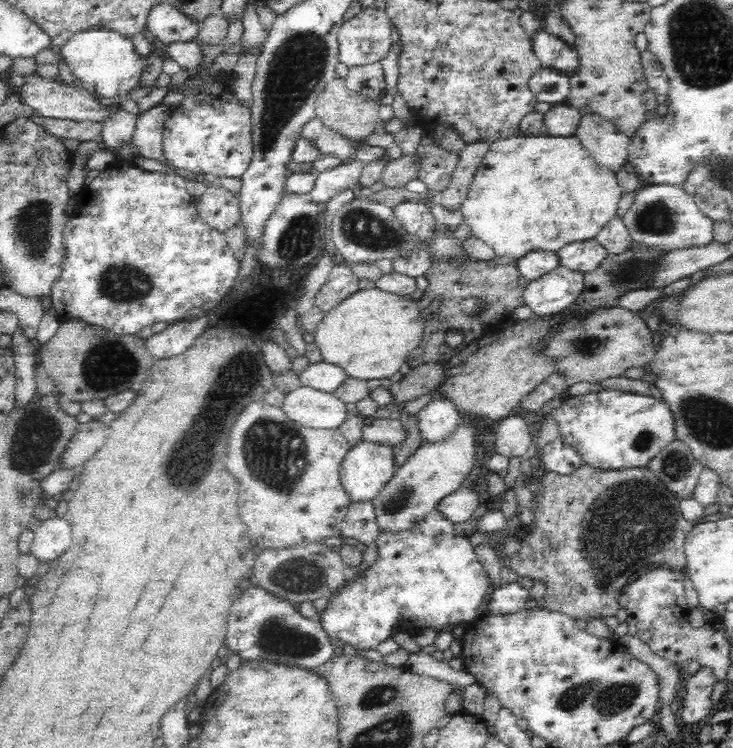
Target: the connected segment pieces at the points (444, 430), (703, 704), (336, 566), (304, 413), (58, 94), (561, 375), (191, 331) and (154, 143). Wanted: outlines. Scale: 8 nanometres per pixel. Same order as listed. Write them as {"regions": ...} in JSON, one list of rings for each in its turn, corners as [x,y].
{"regions":[[[[436,394],[422,410],[420,410],[420,430],[424,442],[436,442],[444,438],[462,416],[458,404],[448,394]]],[[[702,668],[696,676],[686,678],[686,696],[682,698],[680,706],[680,726],[692,726],[696,722],[702,722],[706,716],[714,714],[714,704],[710,702],[712,696],[712,686],[716,684],[714,676],[710,670]]],[[[298,542],[290,548],[266,548],[260,556],[256,556],[254,566],[254,588],[260,588],[276,600],[288,604],[302,604],[314,602],[320,598],[328,598],[344,578],[346,564],[342,562],[340,554],[332,552],[324,542]]],[[[298,386],[288,392],[282,410],[290,420],[316,430],[338,430],[348,416],[346,404],[336,394],[310,386]]],[[[32,74],[26,78],[26,82],[16,90],[20,96],[22,104],[32,108],[36,116],[40,118],[54,118],[54,120],[92,120],[92,122],[104,122],[108,118],[108,110],[96,102],[94,96],[88,96],[82,92],[78,86],[66,86],[66,84],[56,84],[46,80],[44,76]]],[[[626,308],[610,310],[610,312],[598,312],[596,316],[588,318],[586,326],[564,326],[556,338],[550,342],[550,354],[560,358],[560,366],[556,374],[552,374],[548,380],[544,380],[528,398],[522,400],[520,408],[524,412],[538,412],[542,420],[542,428],[534,436],[534,444],[540,452],[556,440],[556,430],[552,424],[546,420],[546,410],[558,402],[560,398],[566,396],[566,390],[574,386],[576,382],[592,382],[610,376],[622,376],[626,368],[644,368],[648,362],[654,358],[656,348],[654,348],[654,334],[650,332],[646,320],[638,316],[638,312],[630,312]]],[[[198,316],[196,320],[184,320],[184,322],[176,322],[174,326],[170,326],[168,330],[152,336],[146,346],[148,352],[158,360],[168,360],[174,356],[182,356],[184,352],[188,352],[196,340],[206,332],[206,322],[208,316]]],[[[158,104],[156,108],[148,110],[136,122],[136,130],[132,132],[132,140],[136,144],[136,152],[140,158],[154,160],[160,166],[170,166],[162,152],[162,130],[166,122],[166,108]]]]}

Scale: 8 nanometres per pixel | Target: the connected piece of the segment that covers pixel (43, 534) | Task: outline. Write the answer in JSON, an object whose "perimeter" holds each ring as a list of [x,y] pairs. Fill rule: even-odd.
{"perimeter":[[[48,518],[34,532],[32,554],[40,562],[56,562],[64,550],[72,546],[72,532],[66,518]]]}

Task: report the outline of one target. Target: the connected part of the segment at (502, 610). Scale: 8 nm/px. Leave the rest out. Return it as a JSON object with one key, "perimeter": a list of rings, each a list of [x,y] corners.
{"perimeter":[[[518,582],[500,586],[494,596],[490,598],[490,608],[486,610],[488,616],[508,616],[516,614],[520,610],[526,610],[526,604],[530,602],[528,590],[524,590]]]}

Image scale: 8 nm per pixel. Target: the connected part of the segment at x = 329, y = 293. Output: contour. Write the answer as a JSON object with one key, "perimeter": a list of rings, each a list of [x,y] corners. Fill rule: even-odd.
{"perimeter":[[[336,264],[328,274],[328,280],[316,294],[314,306],[320,306],[324,312],[328,312],[358,290],[362,290],[360,278],[348,268],[344,268],[344,264]]]}

